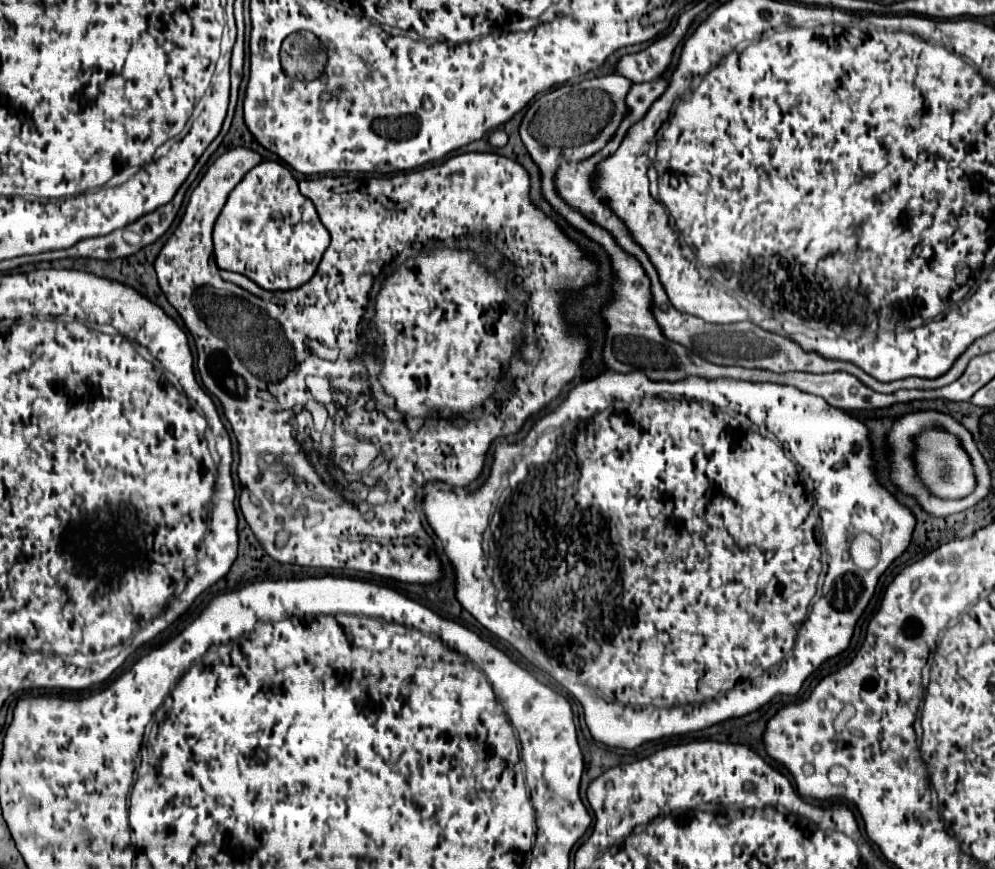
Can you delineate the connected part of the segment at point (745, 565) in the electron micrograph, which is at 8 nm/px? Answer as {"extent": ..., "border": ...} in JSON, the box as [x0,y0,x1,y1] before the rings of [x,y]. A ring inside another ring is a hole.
{"extent":[423,370,915,750],"border":[[[606,370],[606,371],[604,371],[604,372],[602,372],[602,373],[601,373],[601,374],[599,374],[599,375],[598,375],[598,376],[596,376],[596,377],[594,377],[594,378],[591,378],[591,379],[588,379],[588,380],[587,380],[587,381],[585,381],[585,382],[583,382],[583,383],[580,383],[580,384],[579,384],[579,386],[575,386],[575,388],[573,388],[573,390],[571,390],[571,392],[569,392],[569,396],[567,396],[567,400],[565,400],[565,402],[563,402],[563,404],[561,404],[561,406],[559,406],[559,408],[557,408],[557,410],[555,410],[555,412],[553,412],[553,414],[547,414],[547,415],[545,415],[545,416],[544,416],[544,417],[542,417],[542,418],[541,418],[541,420],[539,420],[539,422],[537,422],[537,424],[535,424],[535,426],[533,426],[533,428],[531,428],[531,432],[529,432],[529,436],[527,436],[527,438],[525,438],[525,440],[523,440],[523,442],[525,442],[525,444],[515,444],[515,446],[499,446],[499,448],[497,448],[497,450],[495,450],[495,462],[493,462],[493,474],[491,474],[491,478],[489,478],[489,480],[487,480],[487,482],[485,482],[485,484],[483,484],[483,486],[481,486],[481,488],[479,488],[479,490],[475,490],[475,492],[469,492],[469,490],[467,490],[467,488],[453,488],[453,486],[447,486],[447,484],[433,484],[433,486],[427,486],[427,488],[425,488],[425,492],[427,492],[427,494],[425,494],[425,500],[423,500],[423,510],[425,510],[425,516],[427,516],[427,522],[429,522],[429,524],[431,524],[431,528],[433,528],[433,530],[435,530],[435,534],[437,534],[437,536],[439,536],[439,538],[441,538],[441,542],[443,542],[443,548],[445,548],[445,554],[447,554],[447,556],[449,556],[449,560],[451,560],[451,562],[453,562],[453,566],[455,566],[455,572],[457,572],[457,600],[459,600],[459,602],[461,602],[461,606],[463,606],[463,608],[465,608],[465,610],[467,610],[467,612],[471,612],[471,614],[473,614],[473,616],[475,616],[475,618],[477,618],[477,620],[479,620],[479,622],[481,622],[481,624],[483,624],[483,626],[485,626],[485,628],[487,628],[487,630],[489,630],[489,632],[493,632],[493,634],[495,634],[495,636],[499,636],[499,638],[503,638],[503,640],[507,640],[507,642],[511,642],[511,644],[513,644],[513,646],[515,646],[515,648],[517,648],[517,650],[519,650],[519,652],[521,652],[521,654],[523,654],[523,656],[525,656],[525,658],[527,658],[527,660],[529,660],[529,662],[533,662],[533,664],[535,664],[535,666],[537,666],[537,668],[541,668],[541,670],[545,670],[545,672],[547,672],[547,674],[551,674],[551,676],[553,676],[553,678],[555,678],[555,680],[557,680],[557,682],[559,682],[559,684],[561,684],[561,686],[563,686],[563,688],[565,688],[565,690],[567,690],[567,692],[571,692],[571,694],[573,694],[573,696],[575,696],[575,698],[577,698],[577,700],[579,700],[579,702],[581,702],[581,704],[583,704],[583,710],[585,710],[585,722],[587,722],[587,726],[589,726],[589,730],[591,730],[591,734],[593,734],[593,738],[595,738],[595,740],[599,740],[599,742],[603,742],[603,744],[607,744],[607,746],[613,746],[613,748],[627,748],[627,750],[631,750],[631,748],[637,748],[637,746],[639,746],[639,744],[643,744],[643,742],[647,742],[647,740],[657,740],[657,738],[663,738],[663,736],[673,736],[673,734],[683,734],[683,732],[695,732],[695,730],[703,730],[703,728],[709,728],[709,726],[713,726],[713,724],[717,724],[717,722],[721,722],[721,720],[727,720],[727,718],[737,718],[737,716],[745,716],[745,714],[749,714],[749,712],[753,712],[753,710],[757,710],[757,708],[761,708],[761,706],[763,706],[763,704],[767,704],[767,702],[769,702],[769,700],[771,700],[771,698],[773,698],[773,696],[777,696],[777,694],[797,694],[797,692],[799,692],[799,688],[801,688],[801,684],[803,684],[803,682],[805,682],[805,678],[807,678],[807,676],[809,676],[809,674],[811,674],[811,672],[813,672],[813,670],[815,670],[815,668],[817,668],[817,666],[821,666],[821,664],[823,664],[823,662],[825,662],[825,660],[827,660],[827,658],[831,658],[831,656],[835,656],[835,654],[839,654],[839,652],[843,652],[843,650],[845,650],[845,648],[847,648],[847,646],[849,646],[849,640],[851,640],[851,636],[853,636],[853,628],[855,628],[855,622],[857,622],[857,620],[859,620],[859,616],[861,616],[861,614],[863,614],[863,610],[865,610],[865,608],[867,608],[867,604],[869,604],[869,600],[871,600],[871,596],[873,596],[873,592],[875,592],[875,586],[877,586],[877,580],[879,580],[879,576],[881,576],[881,574],[883,574],[883,572],[885,572],[885,570],[887,570],[887,566],[889,566],[889,564],[891,564],[891,562],[893,562],[893,560],[895,560],[895,558],[897,558],[897,556],[901,556],[901,554],[903,554],[903,552],[905,552],[905,548],[907,548],[907,546],[909,546],[909,542],[911,542],[911,532],[913,532],[913,528],[915,528],[915,518],[913,518],[913,514],[911,514],[911,512],[909,512],[909,510],[907,510],[907,508],[905,508],[905,506],[901,506],[901,504],[899,504],[899,502],[897,502],[897,500],[895,500],[895,496],[891,496],[891,494],[889,494],[889,492],[887,492],[887,490],[885,490],[885,488],[883,488],[883,486],[879,486],[879,484],[877,484],[877,480],[875,480],[875,476],[873,476],[873,470],[871,470],[871,450],[869,450],[869,432],[867,432],[867,428],[865,428],[865,424],[863,424],[863,422],[859,422],[859,420],[857,420],[857,418],[853,418],[853,416],[849,416],[849,414],[847,414],[847,412],[843,412],[843,410],[839,410],[839,408],[831,408],[831,406],[829,406],[829,404],[827,404],[827,402],[825,402],[825,400],[823,400],[823,398],[821,398],[821,396],[813,396],[813,394],[805,394],[805,392],[801,392],[801,390],[797,390],[797,388],[793,388],[793,386],[781,386],[781,384],[769,384],[769,382],[757,382],[757,384],[755,384],[755,382],[737,382],[737,380],[733,380],[733,382],[731,382],[731,380],[729,380],[729,378],[717,378],[717,380],[705,380],[705,378],[687,378],[687,380],[681,380],[681,382],[653,382],[653,380],[649,380],[649,378],[647,378],[647,376],[645,376],[645,374],[641,374],[641,372],[631,372],[631,374],[621,374],[621,372],[610,372],[610,371],[607,371],[607,370]],[[767,430],[769,430],[769,432],[773,432],[773,434],[775,434],[775,438],[777,438],[777,440],[779,440],[779,442],[781,442],[781,444],[785,444],[785,446],[787,446],[787,450],[789,450],[789,452],[791,452],[791,454],[797,454],[797,464],[799,464],[799,466],[801,466],[801,468],[803,468],[803,472],[805,472],[805,474],[809,474],[809,478],[811,478],[811,480],[813,480],[813,482],[815,482],[815,502],[817,502],[817,506],[819,506],[819,518],[821,518],[821,534],[823,534],[823,540],[825,540],[825,542],[823,542],[823,546],[825,546],[825,556],[827,556],[827,566],[829,566],[829,568],[827,568],[827,574],[825,574],[825,582],[823,582],[823,588],[821,588],[821,598],[819,598],[819,600],[817,600],[817,602],[813,602],[813,604],[811,604],[811,606],[809,606],[809,602],[811,602],[811,598],[813,598],[813,596],[815,596],[815,593],[816,593],[816,590],[817,590],[817,578],[819,578],[819,575],[820,575],[820,573],[821,573],[821,571],[822,571],[822,569],[823,569],[823,566],[822,566],[822,562],[821,562],[821,550],[819,550],[819,544],[817,544],[817,540],[819,540],[819,532],[817,532],[817,534],[815,534],[815,528],[813,528],[813,520],[805,520],[805,515],[806,515],[806,512],[809,512],[809,511],[810,511],[810,509],[811,509],[811,508],[812,508],[812,505],[813,505],[813,502],[814,502],[814,500],[813,500],[813,499],[814,499],[814,493],[810,493],[810,494],[807,494],[807,493],[806,493],[806,492],[805,492],[805,488],[803,488],[803,482],[801,482],[801,476],[799,476],[799,470],[797,470],[797,468],[795,468],[795,464],[793,464],[793,462],[791,462],[791,460],[787,460],[787,456],[785,456],[785,454],[783,454],[783,450],[781,450],[781,446],[777,446],[777,444],[775,444],[775,442],[773,442],[773,440],[769,440],[769,438],[765,438],[765,436],[763,436],[763,434],[761,434],[761,432],[767,432]],[[503,474],[505,474],[505,476],[507,476],[507,484],[509,484],[509,492],[503,492],[503,494],[501,494],[501,492],[497,492],[497,488],[501,488],[501,484],[497,484],[497,480],[499,480],[499,478],[503,478]],[[785,476],[793,476],[793,492],[785,492],[785,488],[781,488],[781,484],[785,484]],[[765,494],[767,494],[767,496],[769,496],[769,506],[763,506],[763,496],[765,496]],[[501,496],[503,496],[503,506],[501,506],[501,508],[499,508],[499,512],[501,512],[501,524],[499,524],[499,530],[495,530],[495,542],[497,542],[497,546],[499,546],[499,556],[501,556],[501,568],[503,568],[503,582],[505,582],[505,592],[507,592],[507,602],[509,602],[509,608],[503,608],[503,604],[497,604],[497,600],[495,600],[495,588],[493,588],[493,582],[492,582],[492,581],[491,581],[491,580],[490,580],[490,579],[489,579],[489,578],[488,578],[488,576],[487,576],[487,575],[486,575],[486,572],[485,572],[485,568],[486,568],[486,566],[487,566],[487,563],[488,563],[488,561],[487,561],[487,559],[486,559],[486,558],[485,558],[485,556],[484,556],[484,554],[483,554],[483,552],[482,552],[482,539],[483,539],[483,533],[484,533],[484,531],[485,531],[485,528],[487,528],[487,527],[488,527],[488,526],[489,526],[489,522],[490,522],[490,519],[491,519],[491,516],[493,516],[493,514],[494,514],[494,513],[495,513],[495,511],[496,511],[496,510],[497,510],[497,508],[496,508],[496,507],[494,507],[494,505],[495,505],[495,504],[496,504],[496,503],[497,503],[497,502],[498,502],[498,500],[499,500],[499,498],[501,498]],[[529,532],[539,532],[539,542],[529,542]],[[859,532],[869,532],[869,534],[871,534],[871,536],[873,536],[873,538],[877,538],[877,540],[879,540],[879,550],[877,550],[877,552],[879,552],[879,558],[877,558],[877,566],[875,566],[875,568],[871,568],[871,570],[861,570],[861,568],[857,568],[857,566],[855,566],[855,564],[853,564],[853,560],[851,560],[851,556],[849,556],[849,542],[851,542],[851,540],[853,540],[853,538],[855,538],[855,536],[857,536],[857,534],[859,534]]]}

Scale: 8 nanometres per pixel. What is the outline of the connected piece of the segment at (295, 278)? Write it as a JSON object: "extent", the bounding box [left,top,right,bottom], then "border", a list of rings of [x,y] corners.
{"extent":[213,160,329,290],"border":[[[265,160],[251,168],[241,184],[237,184],[235,190],[229,194],[227,204],[215,222],[213,244],[219,268],[241,272],[265,290],[291,290],[299,288],[315,274],[321,256],[329,246],[329,232],[319,220],[315,204],[299,192],[293,174],[283,164]]]}

